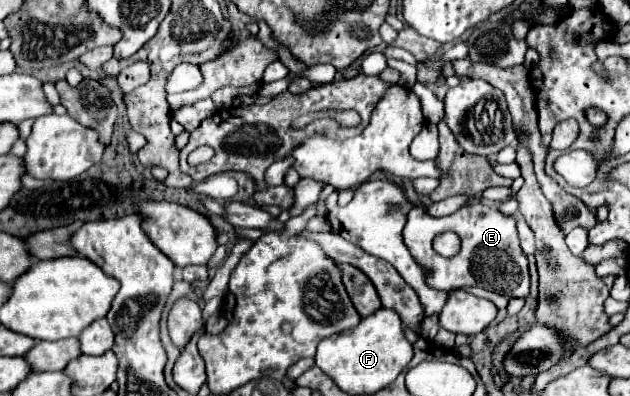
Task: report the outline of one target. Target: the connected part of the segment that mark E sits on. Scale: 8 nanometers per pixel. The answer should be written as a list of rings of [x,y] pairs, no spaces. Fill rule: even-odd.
[[[477,202],[471,206],[463,206],[455,214],[443,218],[431,218],[427,216],[425,208],[413,208],[407,214],[403,240],[415,262],[423,266],[427,286],[435,290],[451,292],[465,286],[481,286],[507,298],[527,298],[531,292],[529,262],[519,244],[517,218],[501,214],[495,206]],[[447,230],[453,230],[461,238],[461,252],[453,258],[439,256],[431,246],[433,236]]]

